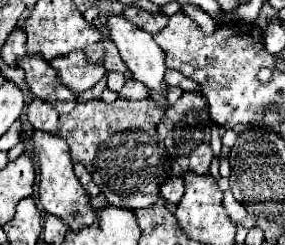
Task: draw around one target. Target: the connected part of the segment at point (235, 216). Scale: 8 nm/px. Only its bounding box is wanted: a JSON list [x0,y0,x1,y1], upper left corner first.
[223,191,255,229]

